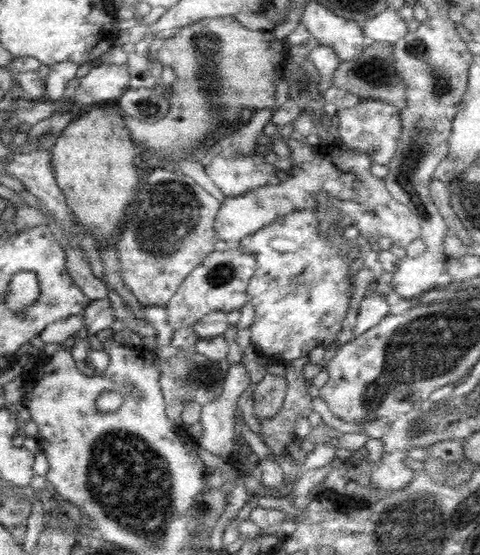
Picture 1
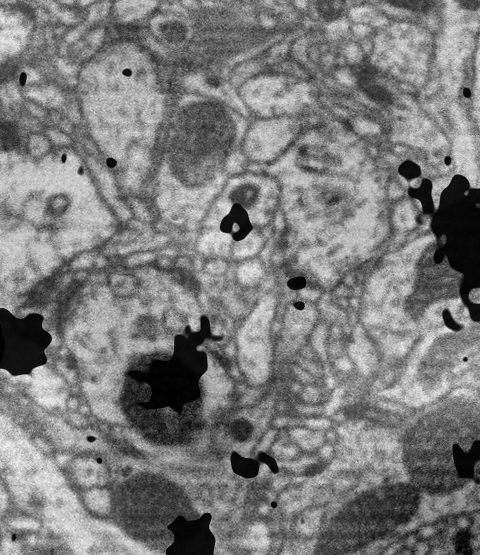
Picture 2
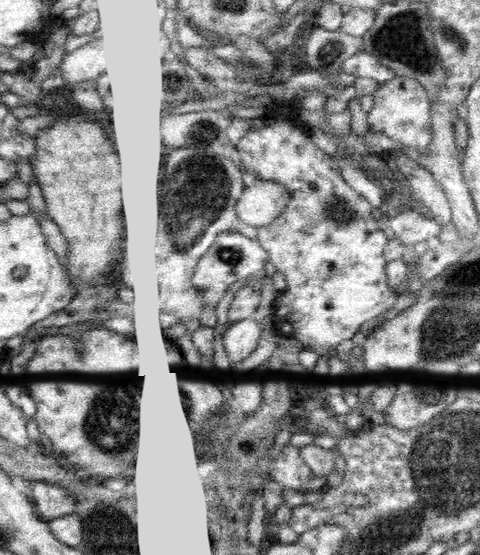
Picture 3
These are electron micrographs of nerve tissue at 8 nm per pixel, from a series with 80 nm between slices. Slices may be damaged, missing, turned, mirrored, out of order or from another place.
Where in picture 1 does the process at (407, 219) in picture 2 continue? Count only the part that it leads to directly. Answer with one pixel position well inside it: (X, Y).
(373, 308)

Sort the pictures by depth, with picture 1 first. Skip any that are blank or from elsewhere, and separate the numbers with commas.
1, 2, 3

